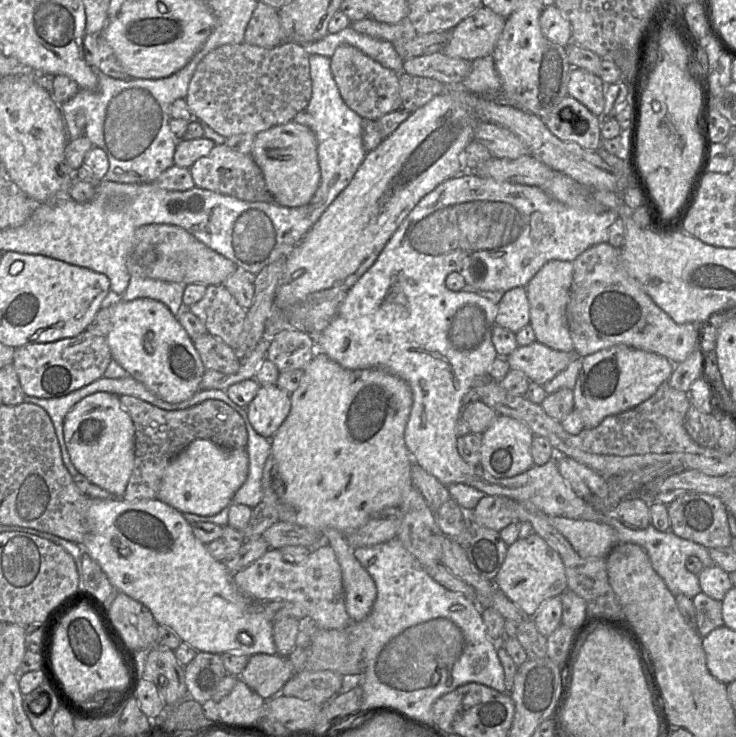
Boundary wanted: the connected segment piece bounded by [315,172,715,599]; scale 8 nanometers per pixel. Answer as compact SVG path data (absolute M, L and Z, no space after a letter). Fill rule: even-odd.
M463 172L449 178L431 192L426 194L410 211L406 218L401 222L390 239L385 244L379 256L372 266L359 278L359 280L348 290L344 300L341 302L336 316L325 327L325 329L315 336L316 351L325 353L330 359L337 362L346 369L366 369L381 368L402 378L411 388L413 395L412 409L404 431L406 447L415 463L420 465L426 472L436 477L443 485L466 484L474 487L486 495L505 496L517 502L530 502L548 516L565 517L574 520L594 521L612 527L617 534L617 543L631 543L641 546L647 553L655 572L663 579L667 588L673 596L683 594L693 599L701 592L698 575L687 570L685 562L688 557L696 556L702 562L704 568L715 565L710 557L708 548L676 536L672 531L660 532L651 524L643 530L632 530L624 526L613 514L603 514L595 510L588 502L575 494L568 481L560 474L557 467L557 456L551 458L544 465L533 465L527 471L509 478L495 478L478 466L472 466L465 462L457 449L456 422L462 411L462 397L472 387L476 379L488 378L488 370L498 356L492 342L492 328L495 325L495 317L498 310L498 300L500 295L507 290L515 287L525 287L533 276L550 260L561 260L573 262L581 253L593 245L606 243L609 239L608 229L618 218L618 213L608 210L602 213L583 211L567 206L552 198L544 189L535 185L523 185L506 181L498 181L490 177L480 177L473 172ZM451 272L461 274L466 282L467 288L460 291L452 291L445 285L445 279Z

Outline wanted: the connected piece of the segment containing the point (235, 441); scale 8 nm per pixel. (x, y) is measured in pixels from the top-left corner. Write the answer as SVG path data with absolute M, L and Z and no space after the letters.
M130 395L119 396L135 429L134 466L122 499L157 499L169 463L193 440L207 439L226 449L246 448L248 434L240 414L221 400L208 399L183 410L163 410Z

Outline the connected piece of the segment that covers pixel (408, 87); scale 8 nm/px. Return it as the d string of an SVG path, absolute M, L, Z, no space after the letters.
M399 74L401 109L413 112L445 91L445 84L428 77Z

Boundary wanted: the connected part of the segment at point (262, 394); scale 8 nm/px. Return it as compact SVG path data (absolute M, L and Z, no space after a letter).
M273 384L260 385L255 397L245 409L253 429L271 440L286 419L290 408L290 395Z

